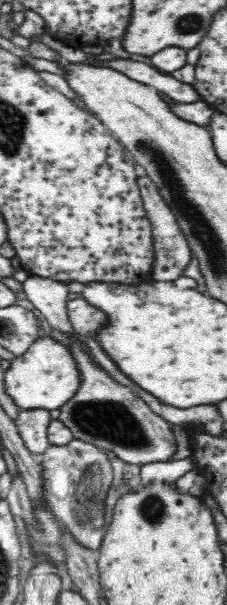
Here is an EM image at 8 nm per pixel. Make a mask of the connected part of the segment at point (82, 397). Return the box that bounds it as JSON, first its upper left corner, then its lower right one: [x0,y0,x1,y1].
[57,345,176,466]

